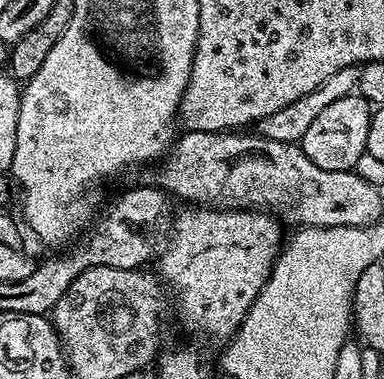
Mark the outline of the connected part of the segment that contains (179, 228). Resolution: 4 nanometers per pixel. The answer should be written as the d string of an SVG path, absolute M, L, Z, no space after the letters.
M193 205L185 210L189 211L181 211L178 215L176 212L176 214L172 216L171 224L173 223L173 232L169 235L169 244L167 244L166 247L164 244L163 250L156 260L155 266L157 266L157 268L155 268L155 271L167 284L168 290L172 292L172 294L173 291L177 294L177 311L181 314L181 319L185 322L187 330L194 331L197 335L206 335L209 339L228 341L232 339L235 332L241 328L241 322L247 317L247 313L251 309L255 297L259 297L263 285L269 280L273 262L277 260L277 256L280 255L283 246L283 234L281 235L282 224L278 222L274 216L264 211L254 211L252 209L214 209L202 205Z

